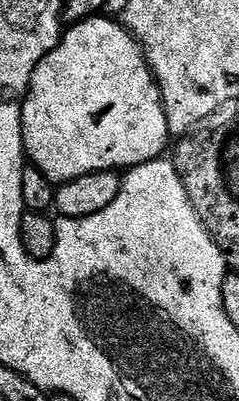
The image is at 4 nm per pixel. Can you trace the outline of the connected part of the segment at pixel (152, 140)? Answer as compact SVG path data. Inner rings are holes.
M92 16L74 23L58 44L37 64L31 86L21 102L23 152L30 165L56 184L72 182L102 170L126 172L133 166L164 157L169 131L159 83L147 66L139 42L120 21Z

